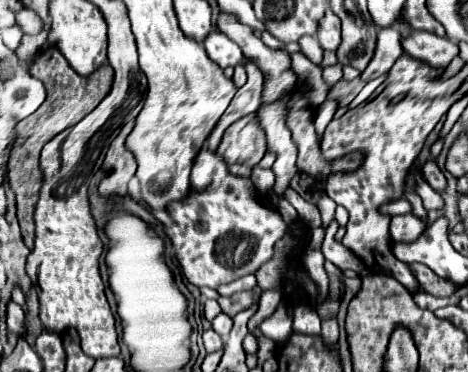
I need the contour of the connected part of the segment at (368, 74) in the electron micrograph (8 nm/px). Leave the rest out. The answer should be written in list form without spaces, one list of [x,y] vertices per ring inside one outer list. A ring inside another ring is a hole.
[[[392,27],[382,29],[378,33],[378,45],[376,45],[374,57],[368,63],[368,67],[362,71],[360,79],[362,81],[372,81],[380,75],[386,75],[402,53],[404,51],[402,51],[402,45],[400,45],[400,33],[394,31]]]

